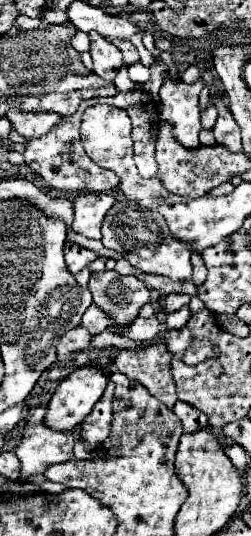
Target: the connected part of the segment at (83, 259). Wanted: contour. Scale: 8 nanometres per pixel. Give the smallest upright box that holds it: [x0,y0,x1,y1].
[64,242,96,274]

